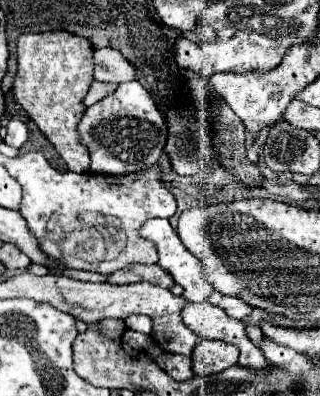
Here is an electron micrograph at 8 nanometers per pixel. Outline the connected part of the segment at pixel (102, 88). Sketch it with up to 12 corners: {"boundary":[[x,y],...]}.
{"boundary":[[94,81],[84,103],[98,103],[114,93],[116,83]]}

